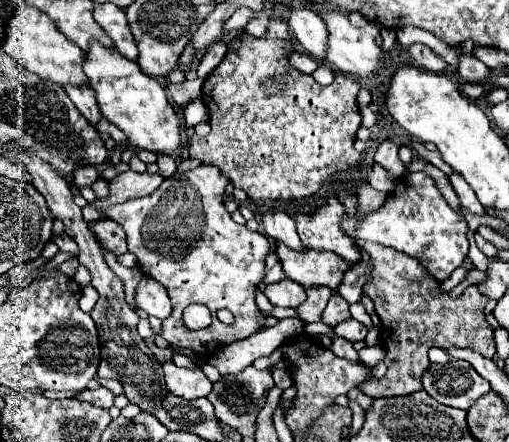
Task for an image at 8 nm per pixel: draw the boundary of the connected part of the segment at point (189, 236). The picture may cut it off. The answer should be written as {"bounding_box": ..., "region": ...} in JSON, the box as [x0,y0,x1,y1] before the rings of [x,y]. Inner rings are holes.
{"bounding_box":[105,164,271,356],"region":[[[201,164],[195,170],[187,170],[187,172],[177,170],[173,176],[165,178],[163,184],[149,196],[131,198],[125,200],[123,204],[115,204],[105,210],[105,218],[115,220],[125,230],[129,252],[137,256],[143,274],[161,282],[161,286],[165,286],[171,298],[173,312],[163,322],[163,338],[173,346],[191,348],[199,356],[211,356],[211,352],[217,350],[217,346],[225,346],[233,340],[241,340],[247,338],[249,334],[255,334],[265,320],[259,314],[259,308],[255,304],[255,290],[259,288],[261,278],[265,276],[265,258],[271,246],[267,236],[263,236],[261,232],[253,232],[247,226],[233,222],[231,214],[223,204],[223,194],[227,184],[229,180],[221,174],[221,170],[217,170],[217,166]],[[193,302],[205,304],[213,314],[213,322],[205,330],[187,330],[183,324],[181,318],[183,308]],[[221,308],[227,308],[235,316],[235,322],[231,326],[219,322],[217,310]]]}

